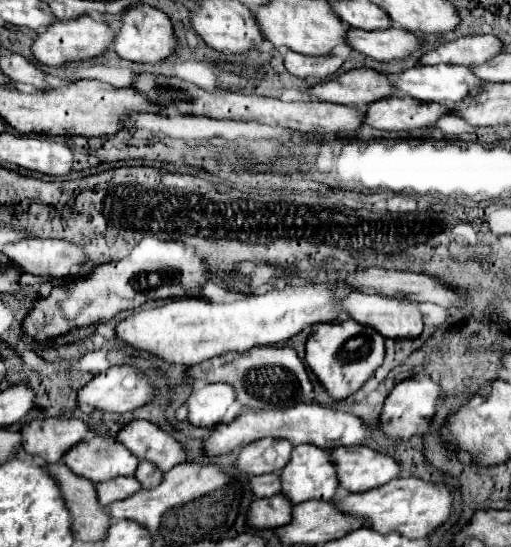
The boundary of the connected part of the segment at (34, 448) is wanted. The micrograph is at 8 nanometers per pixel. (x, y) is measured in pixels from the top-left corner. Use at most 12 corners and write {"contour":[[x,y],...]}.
{"contour":[[37,419],[21,427],[29,455],[57,463],[87,437],[79,419]]}

